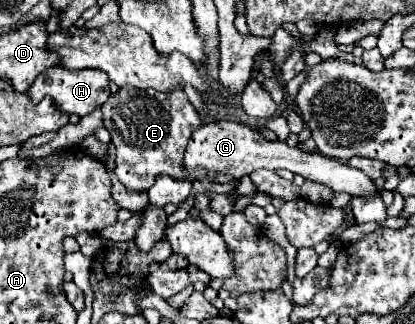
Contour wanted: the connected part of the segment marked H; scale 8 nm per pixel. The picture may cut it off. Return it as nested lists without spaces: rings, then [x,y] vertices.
[[[53,66],[45,70],[45,74],[39,74],[33,82],[33,86],[27,90],[27,96],[31,102],[41,102],[45,96],[53,100],[53,104],[65,112],[65,114],[77,114],[79,118],[85,114],[91,114],[95,108],[99,108],[109,98],[109,78],[101,70],[67,70],[61,66]]]

